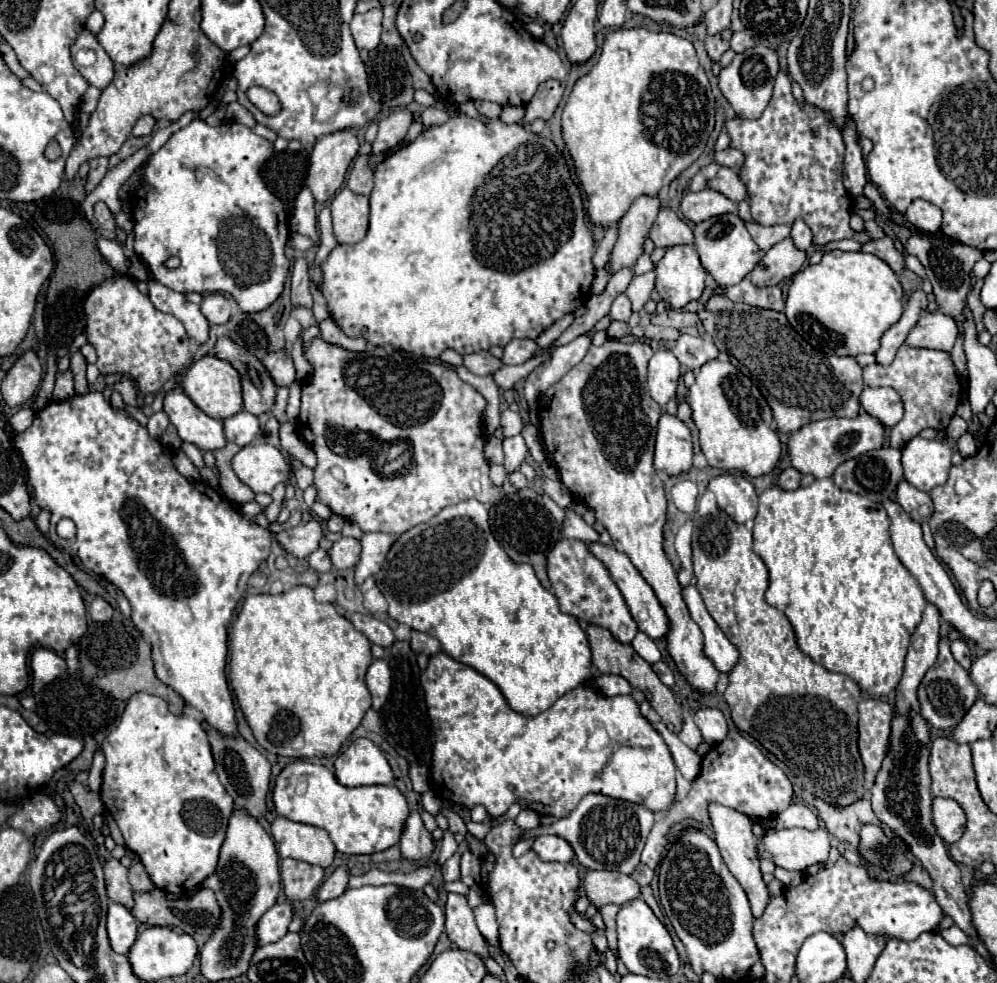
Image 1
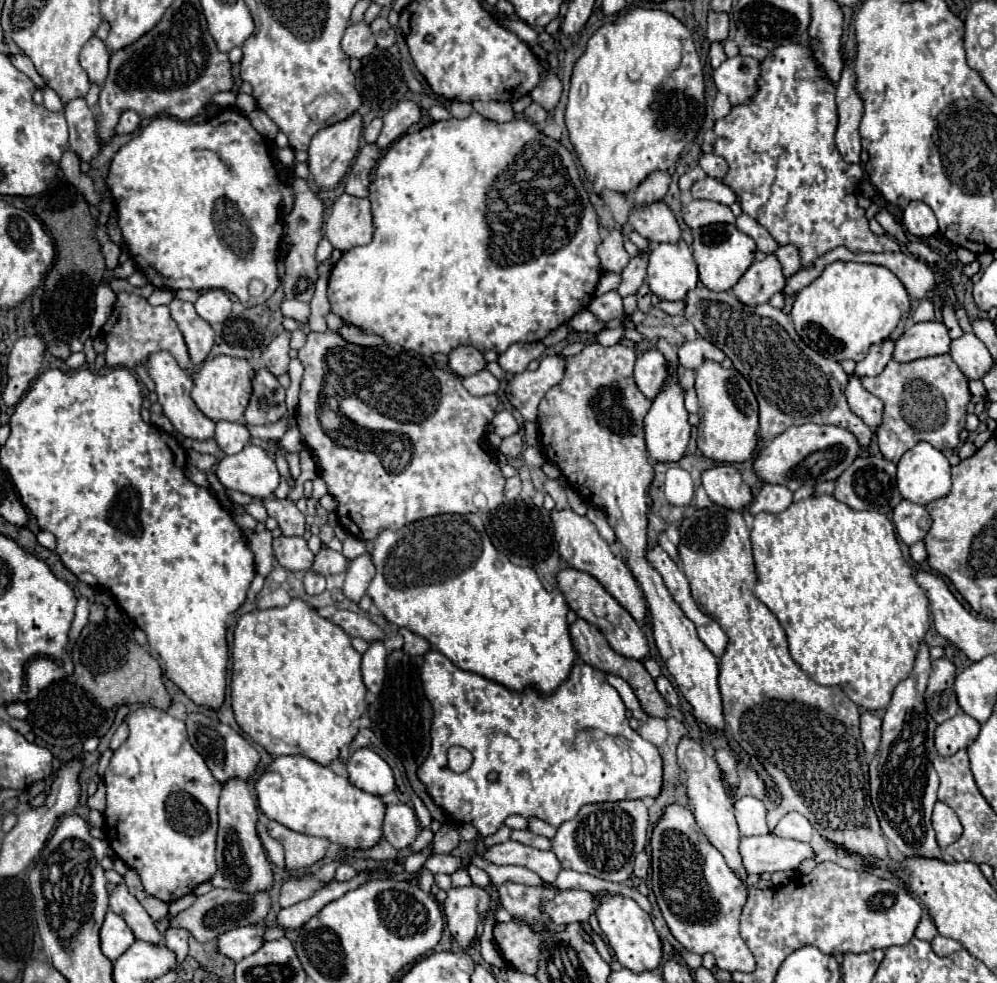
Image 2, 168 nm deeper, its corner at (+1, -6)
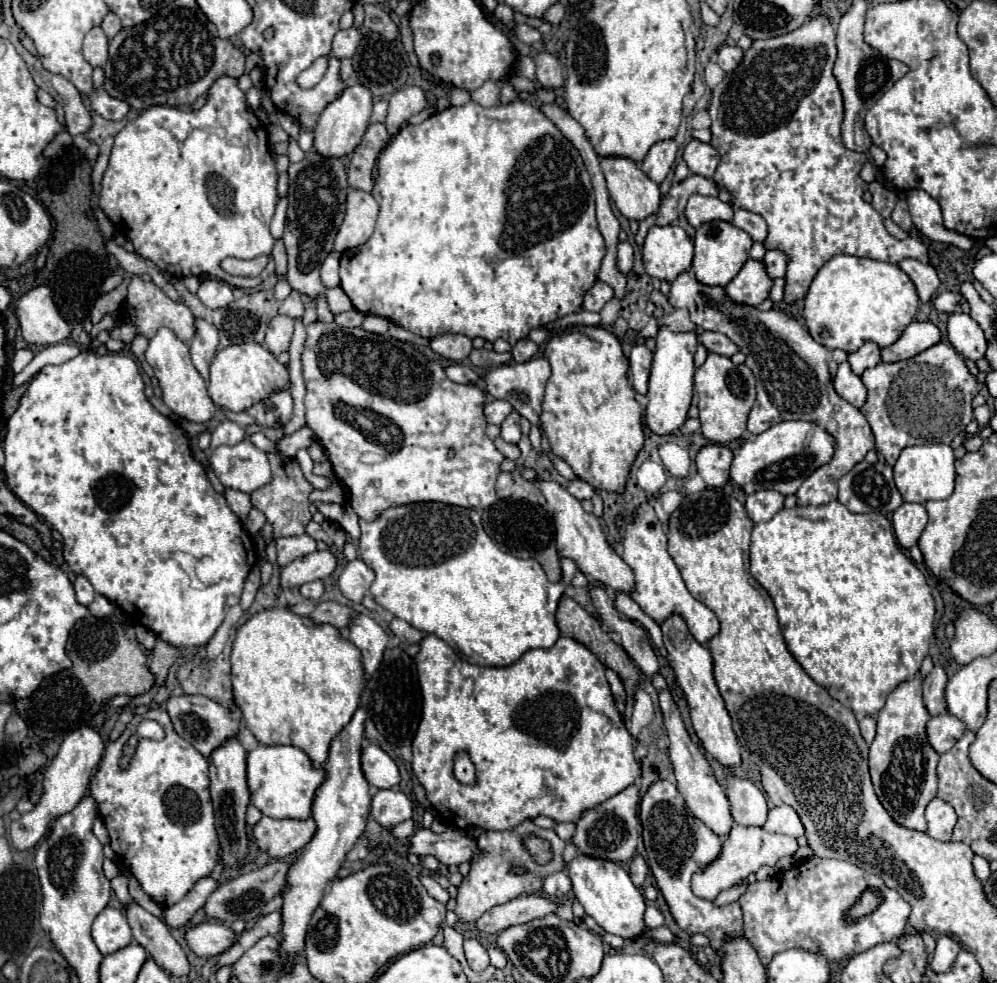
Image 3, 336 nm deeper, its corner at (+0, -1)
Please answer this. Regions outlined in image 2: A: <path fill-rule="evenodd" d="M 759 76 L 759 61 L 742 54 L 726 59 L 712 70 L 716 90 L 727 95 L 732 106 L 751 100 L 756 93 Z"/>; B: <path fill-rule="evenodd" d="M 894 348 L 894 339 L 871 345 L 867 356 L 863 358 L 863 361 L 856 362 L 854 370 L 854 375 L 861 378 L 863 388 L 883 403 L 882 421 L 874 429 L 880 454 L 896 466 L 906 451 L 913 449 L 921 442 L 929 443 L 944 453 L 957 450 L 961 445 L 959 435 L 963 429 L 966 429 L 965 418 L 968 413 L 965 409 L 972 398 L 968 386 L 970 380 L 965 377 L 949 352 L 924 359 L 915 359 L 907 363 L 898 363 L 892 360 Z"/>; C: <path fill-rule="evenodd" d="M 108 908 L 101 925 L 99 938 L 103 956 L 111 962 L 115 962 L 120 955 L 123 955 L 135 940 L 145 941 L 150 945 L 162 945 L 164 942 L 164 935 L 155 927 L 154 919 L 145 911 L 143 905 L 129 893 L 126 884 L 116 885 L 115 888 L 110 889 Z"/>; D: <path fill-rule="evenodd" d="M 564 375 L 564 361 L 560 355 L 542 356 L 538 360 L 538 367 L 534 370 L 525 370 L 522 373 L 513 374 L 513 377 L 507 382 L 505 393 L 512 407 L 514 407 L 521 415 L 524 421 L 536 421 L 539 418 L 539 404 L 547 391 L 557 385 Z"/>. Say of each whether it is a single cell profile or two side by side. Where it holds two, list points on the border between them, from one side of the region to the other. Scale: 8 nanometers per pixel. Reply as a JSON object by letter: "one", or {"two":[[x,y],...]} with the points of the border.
{"A":"one","B":{"two":[[892,360],[879,374],[875,376],[866,375],[861,378]]},"C":{"two":[[109,909],[116,912],[124,920],[136,939]]},"D":"one"}

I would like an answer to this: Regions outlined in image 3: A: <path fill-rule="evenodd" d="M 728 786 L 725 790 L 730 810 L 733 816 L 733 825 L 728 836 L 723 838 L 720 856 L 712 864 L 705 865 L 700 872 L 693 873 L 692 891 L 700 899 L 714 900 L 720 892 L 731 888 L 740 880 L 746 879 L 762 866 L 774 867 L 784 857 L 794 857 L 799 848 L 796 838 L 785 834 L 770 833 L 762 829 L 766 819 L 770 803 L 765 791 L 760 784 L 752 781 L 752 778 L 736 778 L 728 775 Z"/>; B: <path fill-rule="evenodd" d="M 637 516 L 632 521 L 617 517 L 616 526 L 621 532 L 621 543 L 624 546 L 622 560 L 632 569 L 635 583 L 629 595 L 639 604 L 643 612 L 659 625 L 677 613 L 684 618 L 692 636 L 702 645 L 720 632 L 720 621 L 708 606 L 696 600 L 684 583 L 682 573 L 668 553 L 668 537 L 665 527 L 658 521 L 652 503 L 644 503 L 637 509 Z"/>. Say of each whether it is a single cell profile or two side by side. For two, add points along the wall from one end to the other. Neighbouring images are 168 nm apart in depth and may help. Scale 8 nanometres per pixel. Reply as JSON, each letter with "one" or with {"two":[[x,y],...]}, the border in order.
{"A":{"two":[[733,823],[747,825],[761,827]]},"B":"one"}

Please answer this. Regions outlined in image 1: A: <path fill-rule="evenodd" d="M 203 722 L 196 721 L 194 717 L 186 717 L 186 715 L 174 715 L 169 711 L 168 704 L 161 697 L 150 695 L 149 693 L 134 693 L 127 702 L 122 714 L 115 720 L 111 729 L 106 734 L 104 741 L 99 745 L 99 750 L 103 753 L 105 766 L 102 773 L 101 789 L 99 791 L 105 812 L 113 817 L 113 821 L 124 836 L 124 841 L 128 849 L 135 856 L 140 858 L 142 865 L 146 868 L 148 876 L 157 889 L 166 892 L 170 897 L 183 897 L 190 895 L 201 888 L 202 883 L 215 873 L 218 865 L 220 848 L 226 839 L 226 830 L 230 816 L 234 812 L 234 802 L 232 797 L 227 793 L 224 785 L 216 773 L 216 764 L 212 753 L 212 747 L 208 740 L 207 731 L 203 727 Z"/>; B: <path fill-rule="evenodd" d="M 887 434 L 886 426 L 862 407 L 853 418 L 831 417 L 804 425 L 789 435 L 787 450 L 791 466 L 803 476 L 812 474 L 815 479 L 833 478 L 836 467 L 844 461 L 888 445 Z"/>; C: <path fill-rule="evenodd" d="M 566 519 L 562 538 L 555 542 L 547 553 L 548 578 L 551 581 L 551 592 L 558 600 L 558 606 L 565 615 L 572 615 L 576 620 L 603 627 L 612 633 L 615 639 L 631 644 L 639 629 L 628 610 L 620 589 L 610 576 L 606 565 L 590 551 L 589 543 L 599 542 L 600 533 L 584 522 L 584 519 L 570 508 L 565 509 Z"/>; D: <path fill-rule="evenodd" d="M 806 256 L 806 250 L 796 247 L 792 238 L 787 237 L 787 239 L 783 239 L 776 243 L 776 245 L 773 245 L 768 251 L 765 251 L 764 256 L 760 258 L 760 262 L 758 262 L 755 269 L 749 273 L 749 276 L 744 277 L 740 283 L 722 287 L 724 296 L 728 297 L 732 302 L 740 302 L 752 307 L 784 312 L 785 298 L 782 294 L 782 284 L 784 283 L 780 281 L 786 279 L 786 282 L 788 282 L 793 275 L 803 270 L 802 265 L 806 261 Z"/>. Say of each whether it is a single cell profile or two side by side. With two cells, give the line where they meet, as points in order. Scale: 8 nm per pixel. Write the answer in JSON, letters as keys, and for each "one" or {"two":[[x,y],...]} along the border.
{"A":"one","B":"one","C":{"two":[[562,537],[576,539],[589,542]]},"D":{"two":[[749,275],[749,278],[758,286],[781,285]]}}

